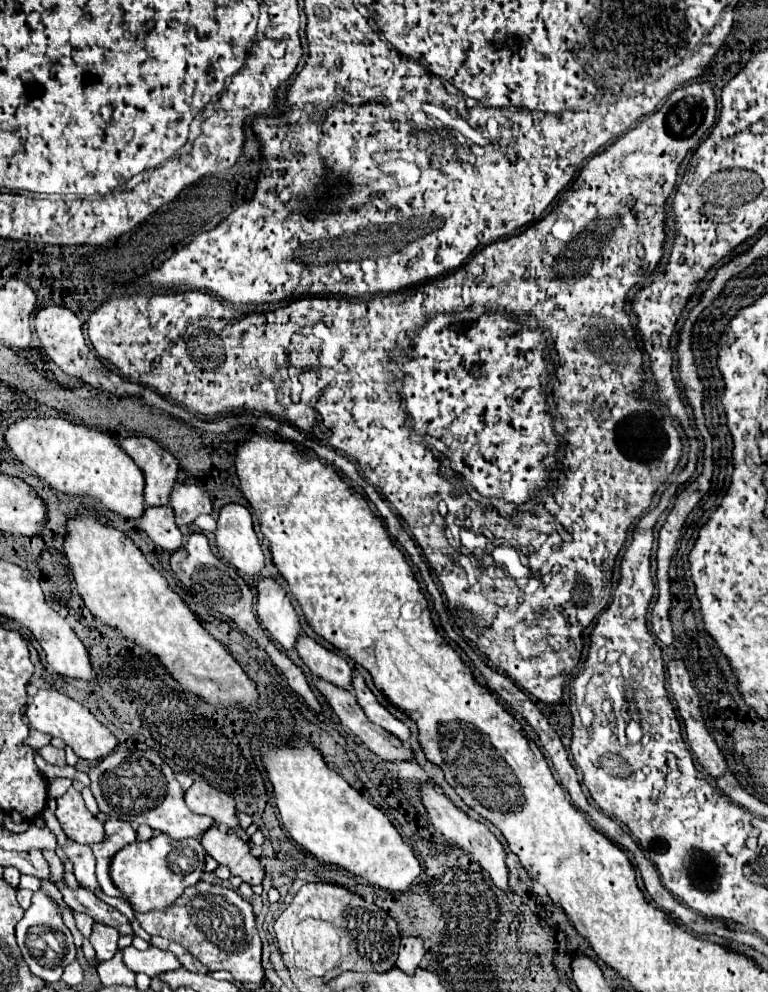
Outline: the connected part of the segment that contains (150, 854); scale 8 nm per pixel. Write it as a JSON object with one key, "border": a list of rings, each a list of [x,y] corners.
{"border":[[[156,834],[150,840],[136,840],[128,848],[122,848],[110,866],[110,876],[114,884],[128,896],[134,910],[162,910],[168,908],[184,888],[196,884],[202,878],[206,866],[206,854],[196,838],[174,840],[168,834]]]}

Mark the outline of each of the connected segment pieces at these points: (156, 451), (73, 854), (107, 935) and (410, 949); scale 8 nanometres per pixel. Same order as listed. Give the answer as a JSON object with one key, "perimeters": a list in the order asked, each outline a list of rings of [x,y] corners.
{"perimeters":[[[[144,436],[122,438],[120,446],[134,458],[146,476],[144,498],[148,506],[166,506],[178,478],[178,462],[158,442]]],[[[50,798],[44,806],[44,818],[46,818],[46,824],[48,828],[56,834],[58,838],[58,846],[66,852],[66,856],[72,860],[74,864],[74,874],[76,874],[76,880],[90,892],[98,890],[98,882],[96,882],[96,874],[94,874],[94,868],[96,868],[96,858],[92,854],[92,848],[90,846],[84,846],[84,844],[78,844],[74,840],[70,840],[64,830],[60,828],[60,824],[56,822],[56,816],[54,816],[54,808],[56,808],[56,802]]],[[[94,922],[92,934],[90,934],[90,944],[96,950],[96,962],[94,962],[94,966],[98,966],[100,962],[110,960],[116,954],[116,950],[118,950],[118,938],[120,938],[118,930],[114,930],[112,926],[106,926],[102,922]]],[[[402,936],[402,944],[400,944],[400,956],[396,966],[400,970],[404,970],[406,974],[414,974],[424,958],[424,946],[422,940],[416,936]]]]}

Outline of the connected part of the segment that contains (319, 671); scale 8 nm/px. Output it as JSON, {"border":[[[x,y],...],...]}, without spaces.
{"border":[[[300,634],[298,642],[294,644],[294,650],[300,654],[302,662],[310,668],[314,676],[320,676],[336,686],[344,686],[346,690],[352,688],[352,668],[338,654],[326,650],[306,634]]]}

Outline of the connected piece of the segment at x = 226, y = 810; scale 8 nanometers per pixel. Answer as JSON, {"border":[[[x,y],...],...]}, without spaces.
{"border":[[[196,778],[194,784],[188,788],[186,804],[194,814],[206,814],[228,828],[238,826],[234,798],[210,786],[204,778]]]}

